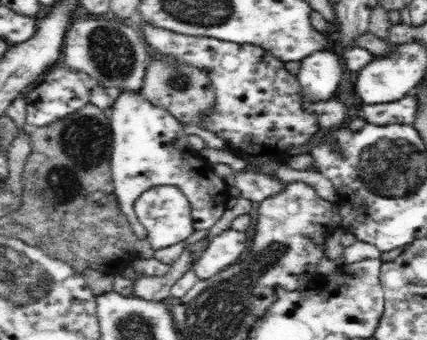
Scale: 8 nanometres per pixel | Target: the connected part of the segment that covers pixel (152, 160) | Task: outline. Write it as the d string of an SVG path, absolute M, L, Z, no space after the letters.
M133 91L120 92L114 99L114 105L106 113L108 120L110 120L113 137L110 168L112 169L114 193L116 193L120 211L128 219L133 234L140 240L147 238L148 232L139 223L134 211L135 202L141 194L159 186L178 187L184 193L191 206L194 231L210 230L216 225L222 218L222 214L227 210L227 204L229 203L228 197L226 197L228 195L226 183L222 181L222 178L216 176L208 160L189 147L188 135L184 134L181 123L167 109L146 101L141 93L134 93Z

